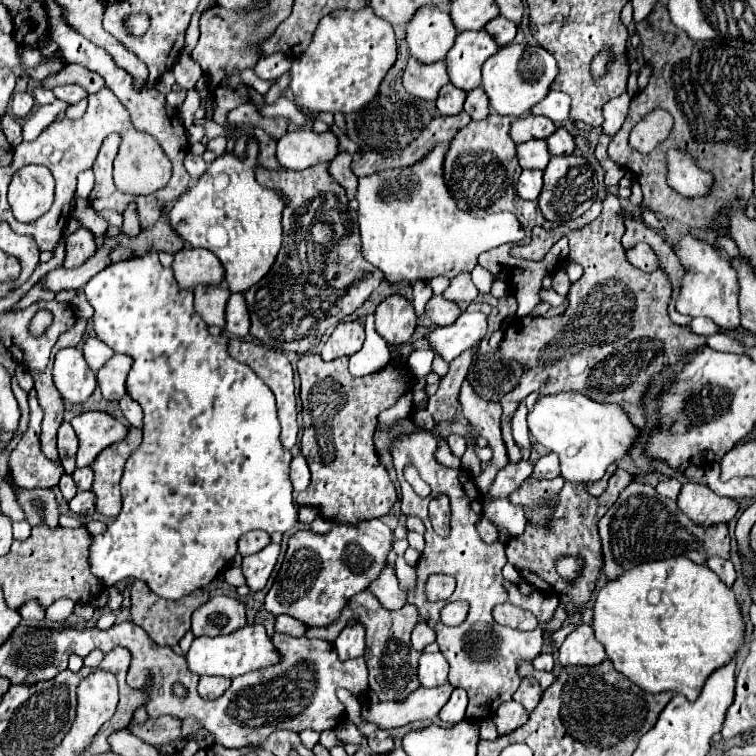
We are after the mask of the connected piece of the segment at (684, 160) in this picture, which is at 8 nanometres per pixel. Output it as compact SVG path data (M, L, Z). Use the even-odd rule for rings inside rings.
M679 148L667 150L667 184L685 198L707 196L713 188L713 174L701 170L693 156Z

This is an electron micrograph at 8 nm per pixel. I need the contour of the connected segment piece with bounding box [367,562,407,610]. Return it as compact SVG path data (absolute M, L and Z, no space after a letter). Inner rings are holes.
M387 562L387 566L381 570L381 574L369 584L367 590L369 590L371 594L375 594L377 600L381 602L381 606L387 608L387 610L399 610L401 606L407 604L407 594L399 588L397 576L395 576L393 568L389 566L389 562Z

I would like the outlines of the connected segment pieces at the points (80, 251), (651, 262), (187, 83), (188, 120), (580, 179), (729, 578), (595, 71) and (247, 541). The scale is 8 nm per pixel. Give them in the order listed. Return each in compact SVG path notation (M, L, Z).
M79 228L77 232L73 232L71 236L65 238L65 260L63 260L63 268L77 268L81 266L93 252L95 252L95 236L85 230Z
M637 244L637 246L633 246L633 248L629 248L629 250L625 252L625 256L627 256L629 264L637 266L637 268L643 270L643 272L653 272L653 270L657 270L657 256L655 256L655 252L649 248L649 244Z
M181 54L179 60L175 62L172 73L175 77L176 83L183 88L183 90L191 90L195 88L197 80L201 78L201 68L197 66L197 62L193 62L193 58L189 54Z
M187 92L187 98L185 98L185 102L179 110L181 122L183 122L185 128L189 128L193 124L193 116L195 116L197 108L199 108L199 94L197 92Z
M577 154L571 156L551 156L545 174L543 174L543 190L537 198L537 204L543 212L543 216L551 222L567 222L573 218L579 218L585 210L591 208L591 204L597 200L597 174L593 166Z
M709 558L707 566L721 578L721 582L725 582L727 586L733 586L735 582L735 568L731 560L723 560L723 558Z
M599 54L597 58L594 58L591 64L591 73L593 76L599 78L606 73L608 60L609 56L605 56L605 54Z
M255 530L249 534L243 534L239 540L239 554L241 556L249 556L249 554L257 554L259 550L263 550L267 544L271 542L269 534L263 530Z

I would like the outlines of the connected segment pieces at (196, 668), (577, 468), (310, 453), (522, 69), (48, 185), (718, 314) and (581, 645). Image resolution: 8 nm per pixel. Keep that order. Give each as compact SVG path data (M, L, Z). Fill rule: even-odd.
M247 624L235 632L231 632L229 636L215 636L215 638L195 638L191 650L187 652L187 662L189 662L189 670L193 670L195 674L203 676L223 676L223 678L237 678L241 674L253 672L253 670L263 670L267 666L273 666L279 662L279 654L271 644L271 638L265 632L263 624Z
M577 392L541 396L527 414L531 436L561 460L561 476L573 484L599 480L607 466L617 462L631 448L637 430L617 404L599 404Z
M307 354L297 362L297 372L301 380L301 402L303 402L303 436L301 436L301 452L311 468L311 482L305 492L297 496L299 506L313 506L319 510L329 522L339 524L357 524L363 520L373 520L389 514L393 504L397 502L397 490L379 462L379 454L374 444L374 434L379 412L391 408L403 392L409 390L409 384L415 382L413 374L405 366L389 364L383 370L363 376L351 378L347 370L349 358L337 358L333 362L323 362L317 354Z
M507 44L499 48L495 56L491 56L483 64L483 90L489 96L491 108L501 116L519 118L527 114L541 98L547 96L551 82L557 76L557 62L555 58L543 50L541 46L527 46L527 44Z
M25 166L9 184L9 206L19 222L33 222L53 204L53 176L45 166ZM41 204L43 210L35 208Z
M681 236L675 246L681 246L677 252L677 260L683 266L683 278L681 278L681 292L677 296L675 308L679 314L685 316L705 316L711 318L719 330L737 330L741 328L741 312L739 312L739 280L737 270L729 262L729 258L721 256L721 252L693 236Z
M579 624L559 648L561 666L597 666L605 658L605 648L597 642L593 628L587 624Z

